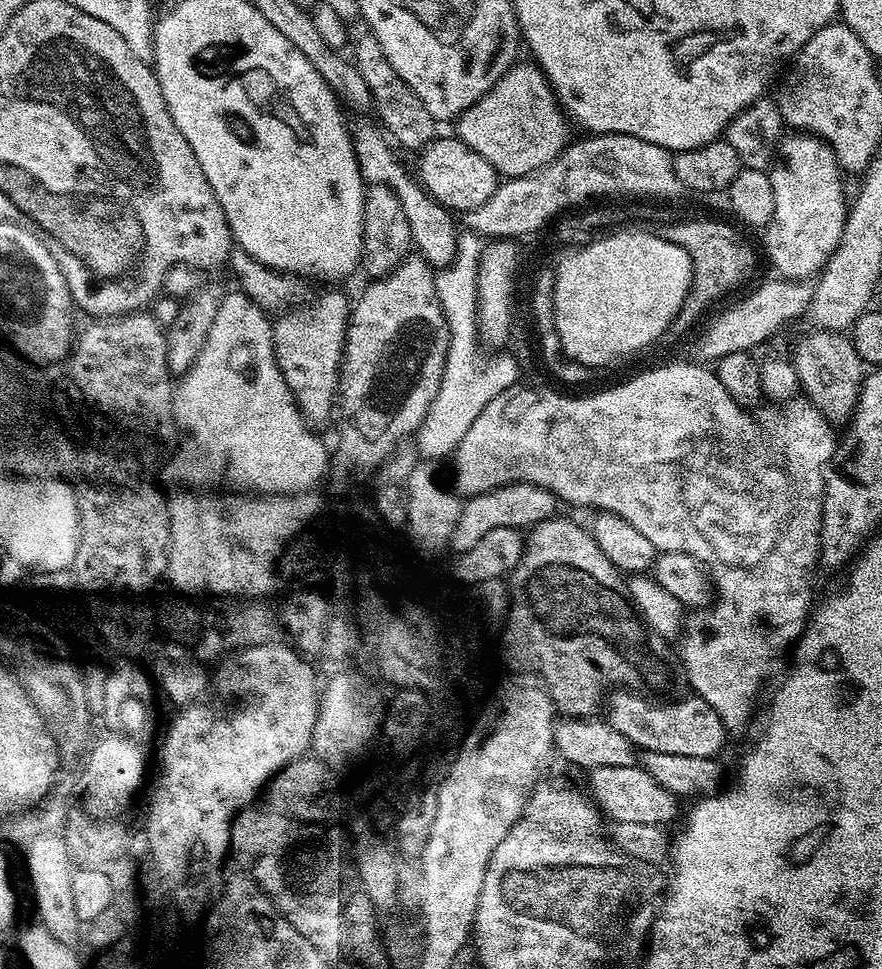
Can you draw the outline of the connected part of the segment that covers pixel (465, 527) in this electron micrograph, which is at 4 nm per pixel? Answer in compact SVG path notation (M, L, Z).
M512 483L504 487L495 488L492 491L484 492L482 495L469 497L461 507L460 520L457 522L455 530L450 535L449 545L453 546L455 553L462 553L470 550L475 543L480 542L490 530L498 528L530 528L543 520L549 519L555 513L555 506L558 501L553 492L545 488L538 487L532 483Z

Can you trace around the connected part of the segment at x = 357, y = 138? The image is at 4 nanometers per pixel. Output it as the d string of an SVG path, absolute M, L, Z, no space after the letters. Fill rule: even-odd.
M375 119L372 120L360 120L357 124L353 123L350 128L360 172L368 184L383 182L392 187L402 201L402 210L406 210L406 222L410 222L410 234L415 251L435 269L444 269L454 262L458 250L461 233L458 231L457 217L449 209L443 208L413 173L411 176L404 169L403 162L396 157L397 149L393 141L386 135L384 128Z

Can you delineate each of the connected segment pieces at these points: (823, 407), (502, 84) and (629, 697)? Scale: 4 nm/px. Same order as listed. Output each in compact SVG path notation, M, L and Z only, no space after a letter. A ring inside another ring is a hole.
M812 330L809 336L797 342L796 349L790 352L790 359L800 379L803 395L832 425L847 425L859 402L866 375L866 365L858 358L858 350L854 350L851 339L839 332Z
M532 62L520 63L513 63L508 72L502 74L498 82L494 82L494 86L486 95L478 98L474 106L470 106L454 121L454 127L456 127L454 132L458 139L466 142L470 150L478 150L478 154L482 154L482 158L486 158L486 162L490 162L490 166L494 166L496 173L504 178L529 175L539 168L546 167L548 163L554 162L570 143L569 117L560 107L556 92L548 85L548 79L544 77L543 70Z
M616 690L607 697L606 719L631 744L644 752L680 754L689 758L716 758L724 748L724 720L706 701L688 694L677 704L651 704L649 697L631 690Z

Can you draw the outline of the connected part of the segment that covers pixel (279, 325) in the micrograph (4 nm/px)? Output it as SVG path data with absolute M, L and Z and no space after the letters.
M320 292L309 304L303 304L288 308L272 320L272 337L276 343L276 359L301 411L309 421L324 424L332 416L332 407L335 409L338 404L350 300L340 292Z

